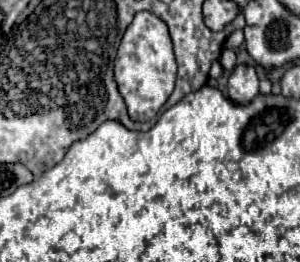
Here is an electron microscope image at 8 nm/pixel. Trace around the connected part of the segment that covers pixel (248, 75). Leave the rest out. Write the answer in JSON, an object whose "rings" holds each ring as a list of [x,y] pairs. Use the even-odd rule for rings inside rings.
{"rings":[[[237,65],[229,77],[227,97],[237,105],[247,105],[259,95],[259,79],[253,67]]]}

